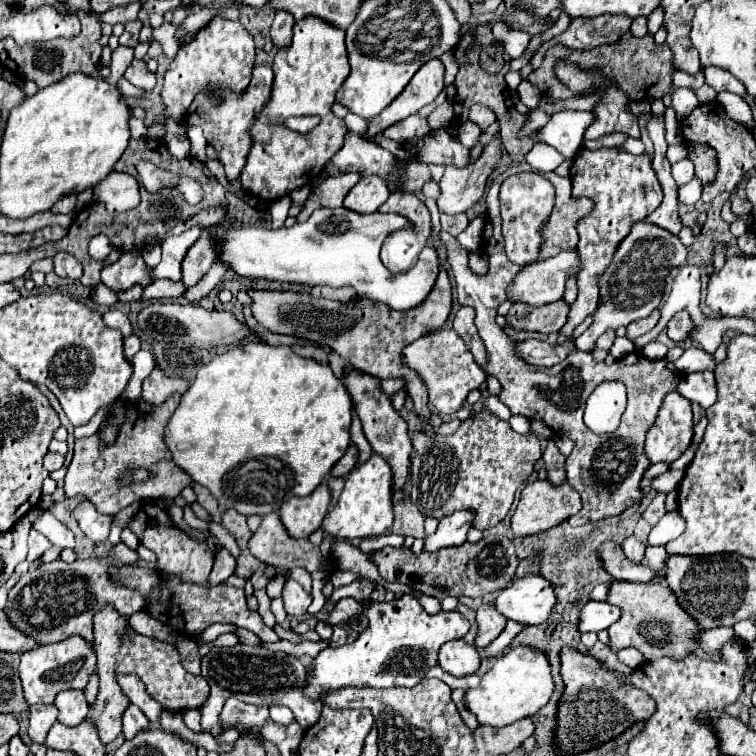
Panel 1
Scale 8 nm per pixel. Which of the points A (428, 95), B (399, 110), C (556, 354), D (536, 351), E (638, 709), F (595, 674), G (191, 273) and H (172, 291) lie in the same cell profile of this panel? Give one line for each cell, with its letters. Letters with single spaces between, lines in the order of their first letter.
A B
C D
E F
G
H

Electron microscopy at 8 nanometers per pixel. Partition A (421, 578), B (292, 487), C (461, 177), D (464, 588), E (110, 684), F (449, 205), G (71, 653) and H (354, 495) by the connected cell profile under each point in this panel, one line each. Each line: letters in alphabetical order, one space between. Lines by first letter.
A D
B
C F
E
G
H

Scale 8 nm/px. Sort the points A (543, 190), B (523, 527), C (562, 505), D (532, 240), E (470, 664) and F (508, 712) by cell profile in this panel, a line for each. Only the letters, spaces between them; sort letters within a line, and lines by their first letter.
A D
B C
E
F

